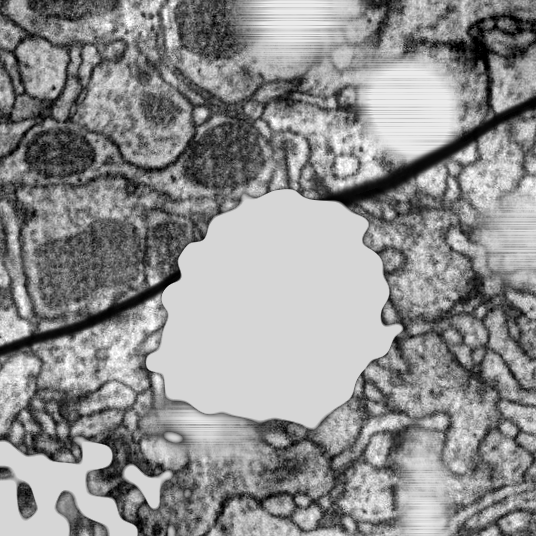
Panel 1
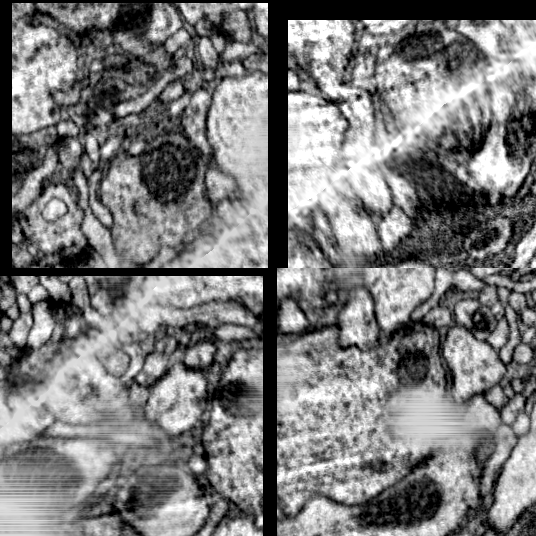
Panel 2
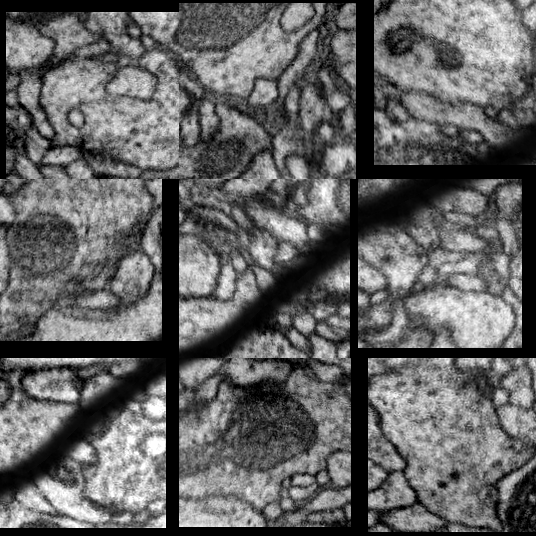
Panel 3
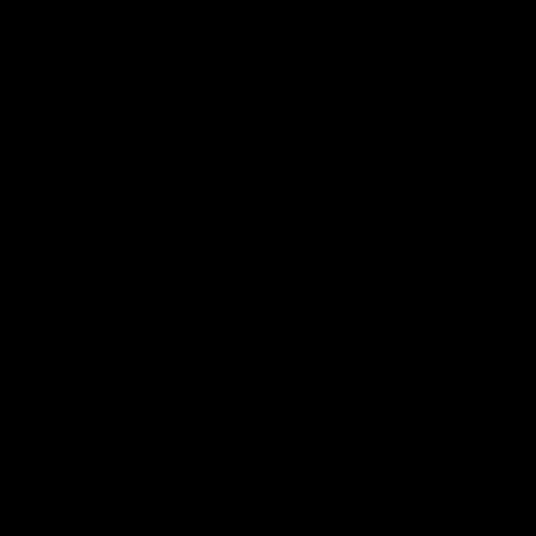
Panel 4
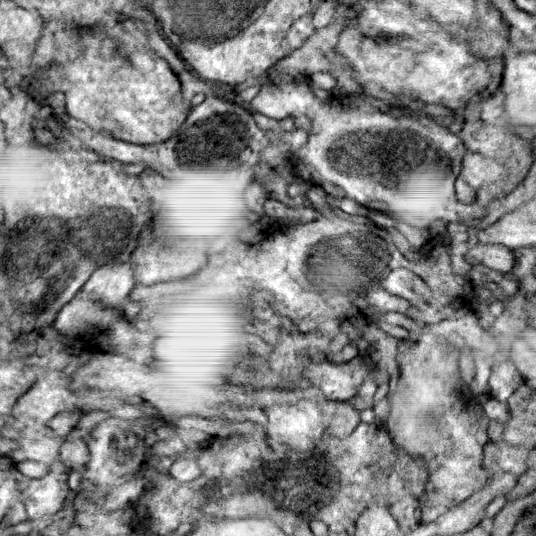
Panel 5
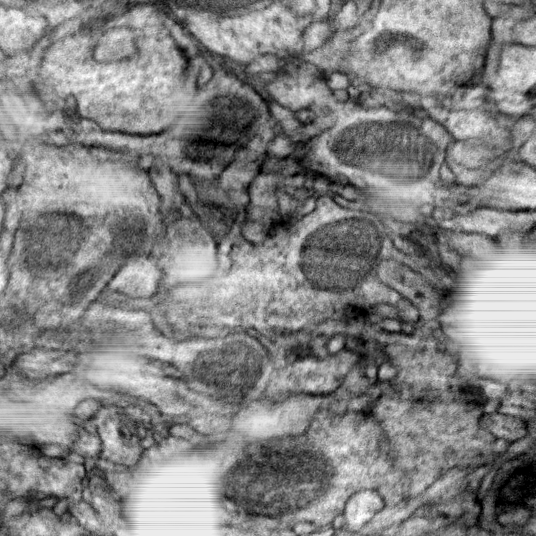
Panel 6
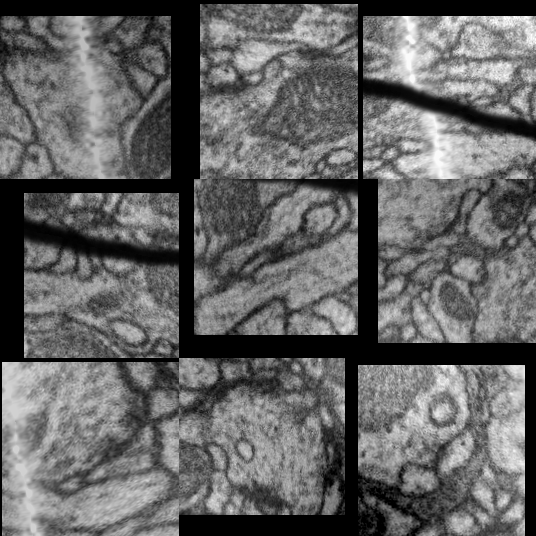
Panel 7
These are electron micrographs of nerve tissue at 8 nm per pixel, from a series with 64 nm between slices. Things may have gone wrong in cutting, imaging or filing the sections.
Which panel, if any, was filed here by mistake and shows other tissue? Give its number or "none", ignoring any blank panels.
2

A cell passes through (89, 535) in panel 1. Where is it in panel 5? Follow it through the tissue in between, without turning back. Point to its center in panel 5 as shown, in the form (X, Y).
(60, 528)

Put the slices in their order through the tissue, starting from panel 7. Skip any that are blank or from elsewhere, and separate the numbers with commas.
7, 3, 6, 5, 1

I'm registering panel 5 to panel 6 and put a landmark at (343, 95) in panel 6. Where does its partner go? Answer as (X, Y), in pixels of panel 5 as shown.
(328, 96)

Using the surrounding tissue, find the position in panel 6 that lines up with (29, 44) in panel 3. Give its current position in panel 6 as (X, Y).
(19, 18)

